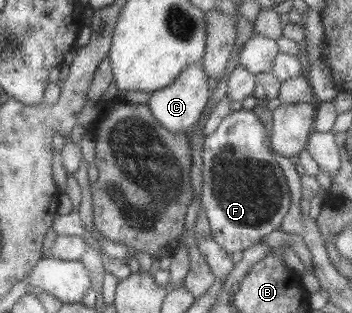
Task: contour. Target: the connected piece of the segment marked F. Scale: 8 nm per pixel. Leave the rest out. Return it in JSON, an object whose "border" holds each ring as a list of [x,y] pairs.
{"border":[[[240,109],[228,114],[219,126],[204,137],[202,208],[209,220],[210,235],[227,254],[243,252],[280,228],[290,207],[290,190],[281,166],[268,149],[269,136],[259,117],[251,110]]]}

